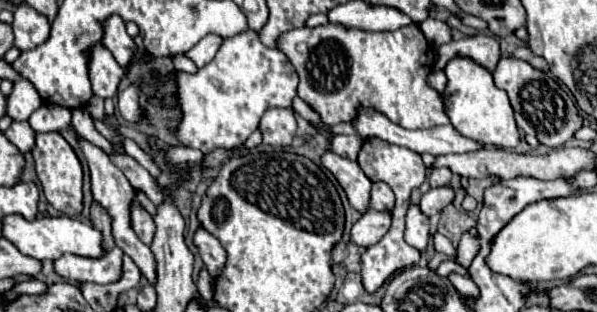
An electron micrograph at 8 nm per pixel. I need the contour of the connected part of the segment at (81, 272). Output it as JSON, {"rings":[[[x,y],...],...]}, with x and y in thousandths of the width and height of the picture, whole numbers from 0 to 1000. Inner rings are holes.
{"rings":[[[199,792],[179,804],[166,830],[146,830],[132,817],[102,817],[89,837],[92,869],[112,901],[149,901],[149,907],[193,907],[203,888],[203,824],[206,804]]]}

